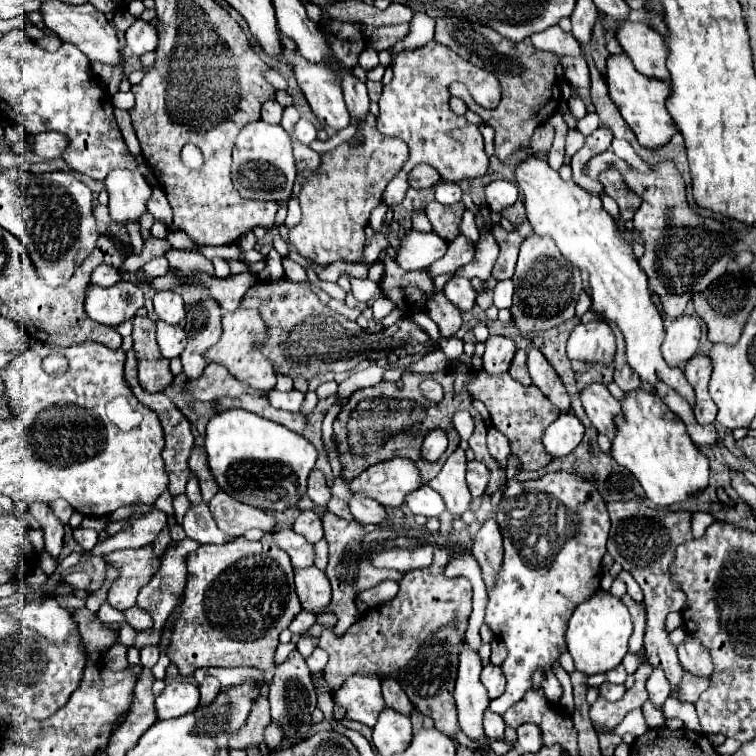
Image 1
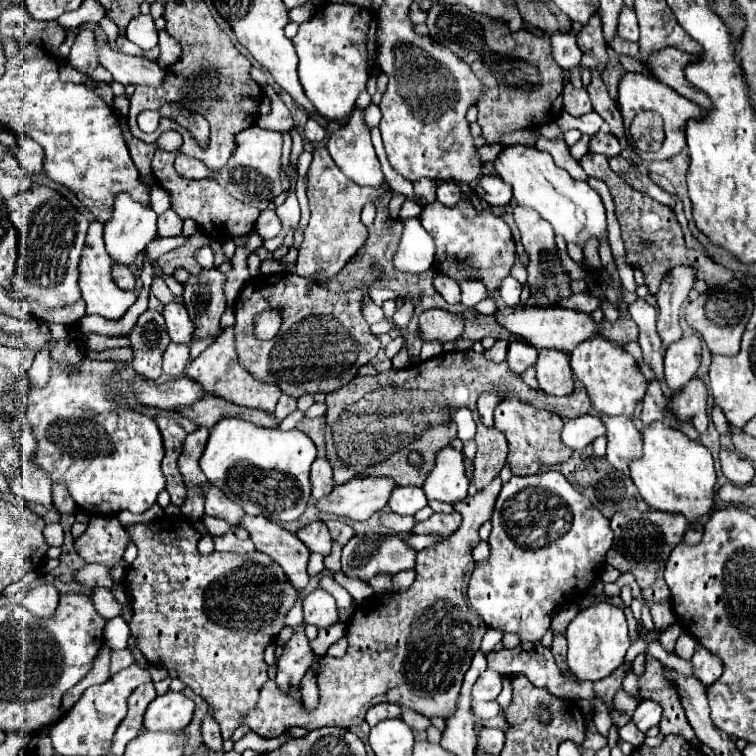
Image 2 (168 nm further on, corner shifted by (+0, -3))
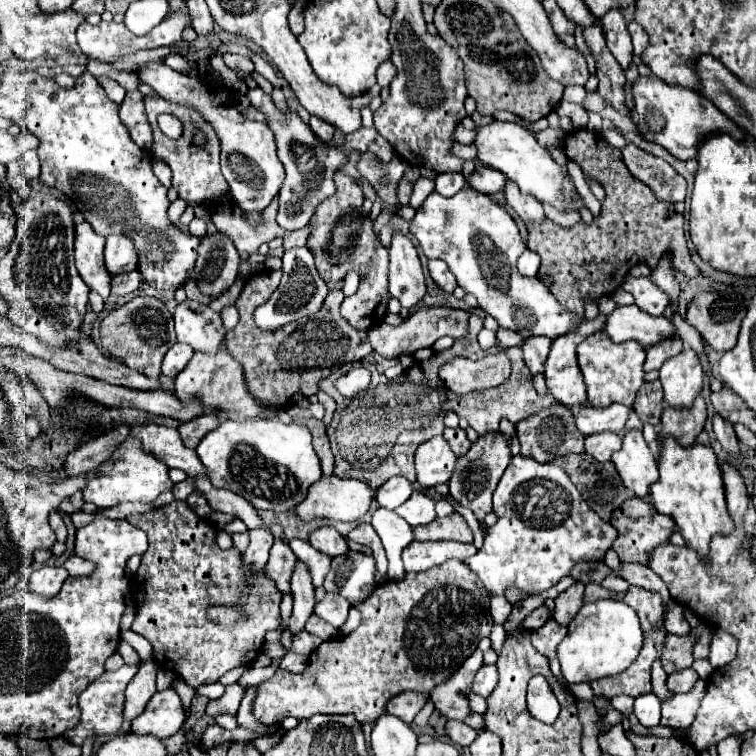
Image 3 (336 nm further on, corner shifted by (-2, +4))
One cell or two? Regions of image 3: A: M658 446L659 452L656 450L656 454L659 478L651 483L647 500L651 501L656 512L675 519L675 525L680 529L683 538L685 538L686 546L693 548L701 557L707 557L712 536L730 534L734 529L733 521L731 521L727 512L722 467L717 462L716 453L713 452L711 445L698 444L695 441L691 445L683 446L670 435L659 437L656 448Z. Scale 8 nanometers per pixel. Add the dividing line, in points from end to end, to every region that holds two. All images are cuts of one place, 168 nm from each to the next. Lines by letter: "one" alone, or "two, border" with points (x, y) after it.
A: one

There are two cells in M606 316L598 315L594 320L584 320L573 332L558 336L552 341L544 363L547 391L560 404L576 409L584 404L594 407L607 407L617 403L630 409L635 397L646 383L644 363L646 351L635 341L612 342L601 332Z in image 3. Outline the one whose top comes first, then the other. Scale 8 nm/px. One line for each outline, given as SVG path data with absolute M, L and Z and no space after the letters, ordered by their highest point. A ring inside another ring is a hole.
M598 315L594 320L584 320L577 330L555 338L550 346L550 351L548 351L547 361L544 363L544 372L542 373L545 377L547 391L560 404L568 406L570 409L576 409L587 404L586 387L581 369L579 369L576 348L579 343L583 342L584 338L601 331L602 326L604 326L604 319L606 319L605 315Z
M597 331L584 338L583 342L578 344L576 352L586 387L587 404L594 407L607 407L617 403L631 409L638 391L646 383L646 370L644 370L646 351L643 345L635 341L617 344L606 334Z

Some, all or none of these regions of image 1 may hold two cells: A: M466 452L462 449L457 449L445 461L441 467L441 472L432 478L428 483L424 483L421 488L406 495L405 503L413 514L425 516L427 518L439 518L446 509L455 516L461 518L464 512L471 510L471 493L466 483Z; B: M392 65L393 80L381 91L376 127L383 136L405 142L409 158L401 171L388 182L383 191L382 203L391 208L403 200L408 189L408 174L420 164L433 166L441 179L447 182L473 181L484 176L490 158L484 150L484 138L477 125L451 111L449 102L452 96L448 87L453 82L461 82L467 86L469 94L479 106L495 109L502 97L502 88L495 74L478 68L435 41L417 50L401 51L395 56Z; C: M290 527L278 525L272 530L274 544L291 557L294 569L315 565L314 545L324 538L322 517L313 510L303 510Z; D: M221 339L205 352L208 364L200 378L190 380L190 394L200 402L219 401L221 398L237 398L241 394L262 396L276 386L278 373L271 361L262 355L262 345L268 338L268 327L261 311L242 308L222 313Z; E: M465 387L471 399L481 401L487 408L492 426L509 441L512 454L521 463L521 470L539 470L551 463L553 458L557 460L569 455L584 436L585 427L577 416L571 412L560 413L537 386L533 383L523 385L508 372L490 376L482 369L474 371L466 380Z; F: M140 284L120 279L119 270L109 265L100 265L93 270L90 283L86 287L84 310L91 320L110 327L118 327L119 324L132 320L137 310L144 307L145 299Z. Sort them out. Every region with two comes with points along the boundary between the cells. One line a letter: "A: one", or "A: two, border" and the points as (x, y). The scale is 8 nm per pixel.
A: two, border (427, 484), (441, 496), (446, 508)
B: one
C: two, border (291, 528), (307, 541), (314, 544)
D: two, border (208, 362), (221, 363), (231, 373), (254, 388), (266, 393)
E: two, border (560, 413), (543, 431), (540, 438), (544, 449), (552, 458)
F: two, border (120, 280), (109, 286), (90, 283)

